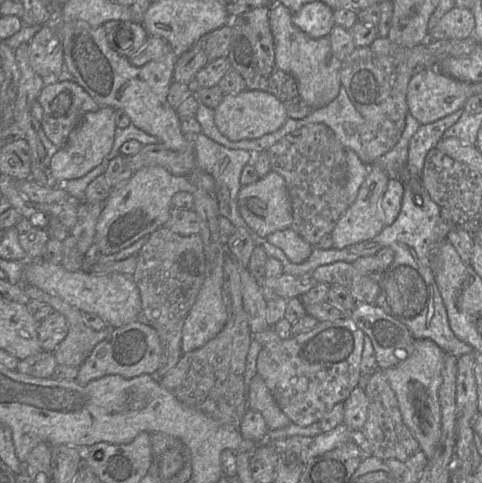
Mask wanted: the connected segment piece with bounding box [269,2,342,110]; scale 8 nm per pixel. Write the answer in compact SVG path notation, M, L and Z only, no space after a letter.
M281 2L270 3L269 24L275 46L277 67L290 74L297 83L298 91L312 109L327 106L339 95L341 61L334 55L329 36L314 39L293 23L293 13Z

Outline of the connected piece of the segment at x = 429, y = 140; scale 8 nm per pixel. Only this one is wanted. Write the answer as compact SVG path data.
M461 108L433 123L420 125L410 140L408 161L399 173L398 180L403 184L408 184L411 177L419 176L421 178L428 152L437 147L437 144L443 138L444 132L460 119L463 112L464 109Z

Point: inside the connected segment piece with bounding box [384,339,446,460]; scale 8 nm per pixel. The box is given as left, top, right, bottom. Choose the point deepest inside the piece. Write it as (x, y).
(415, 381)

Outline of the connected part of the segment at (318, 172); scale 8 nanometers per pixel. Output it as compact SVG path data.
M314 123L287 134L267 152L271 171L285 179L291 198L293 221L290 228L306 242L316 246L322 237L332 233L349 207L345 193L346 148L331 128L323 123Z

